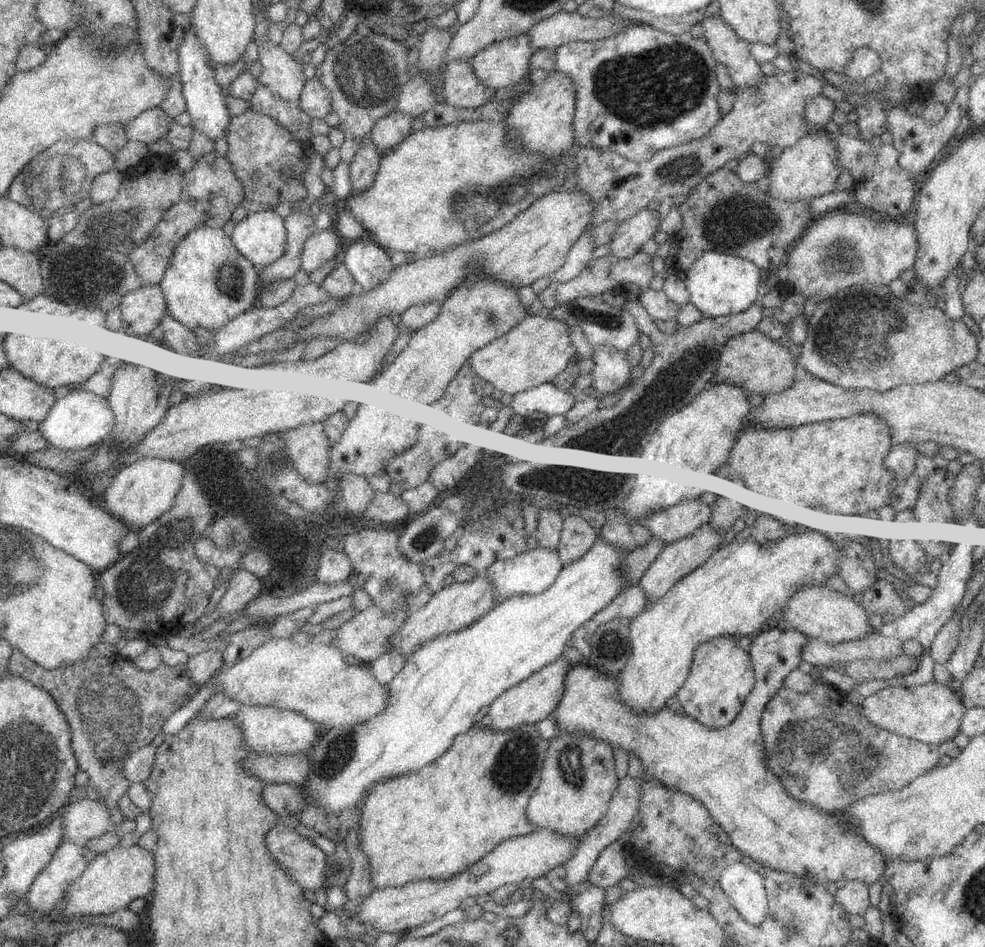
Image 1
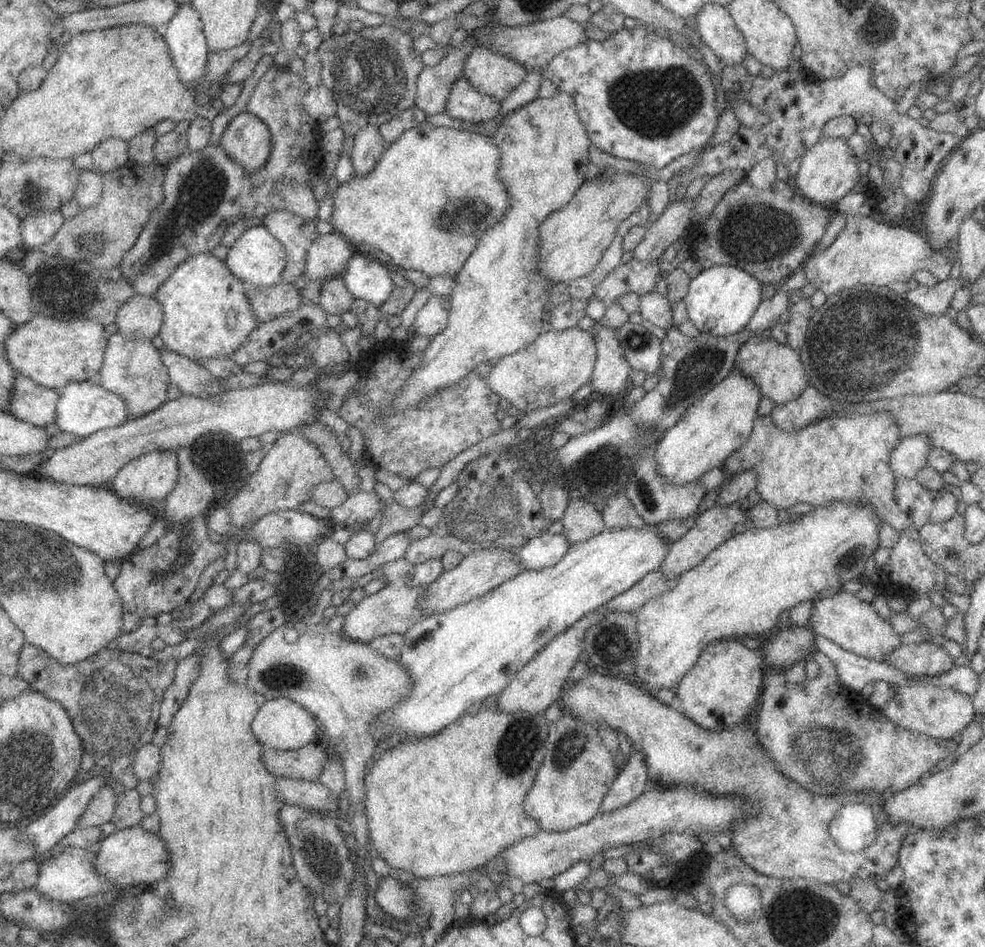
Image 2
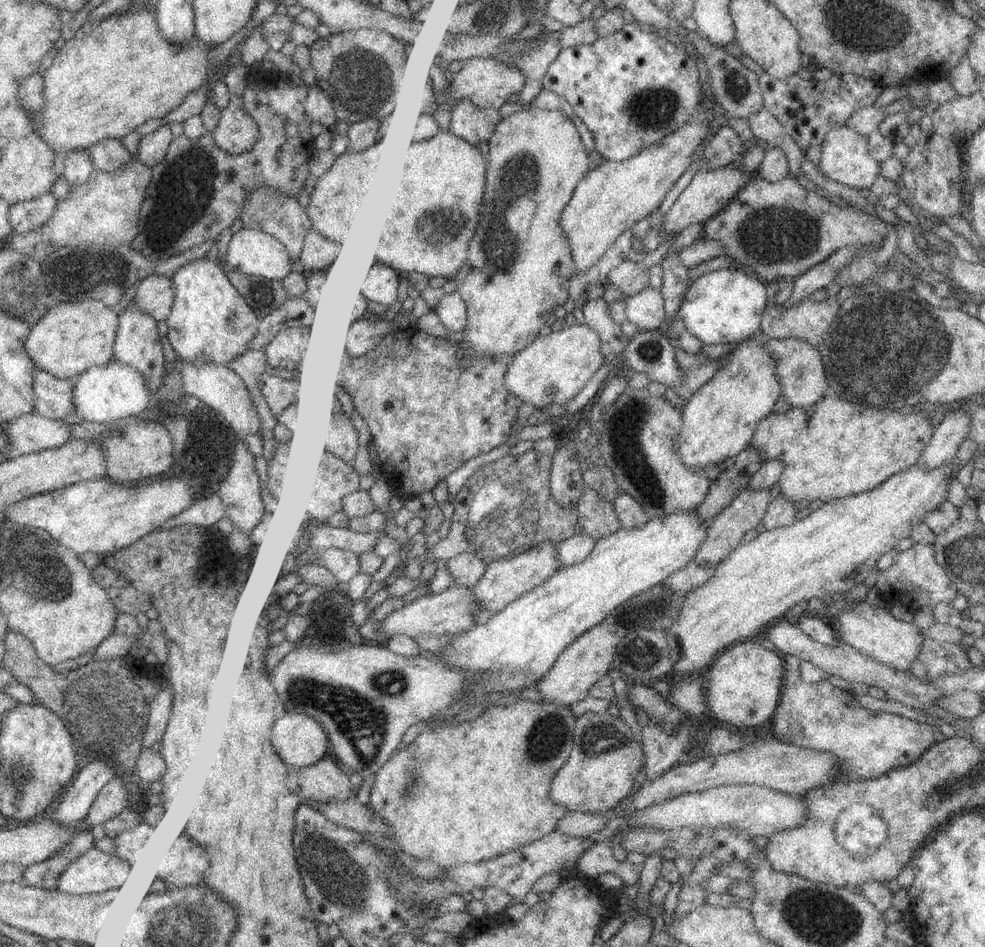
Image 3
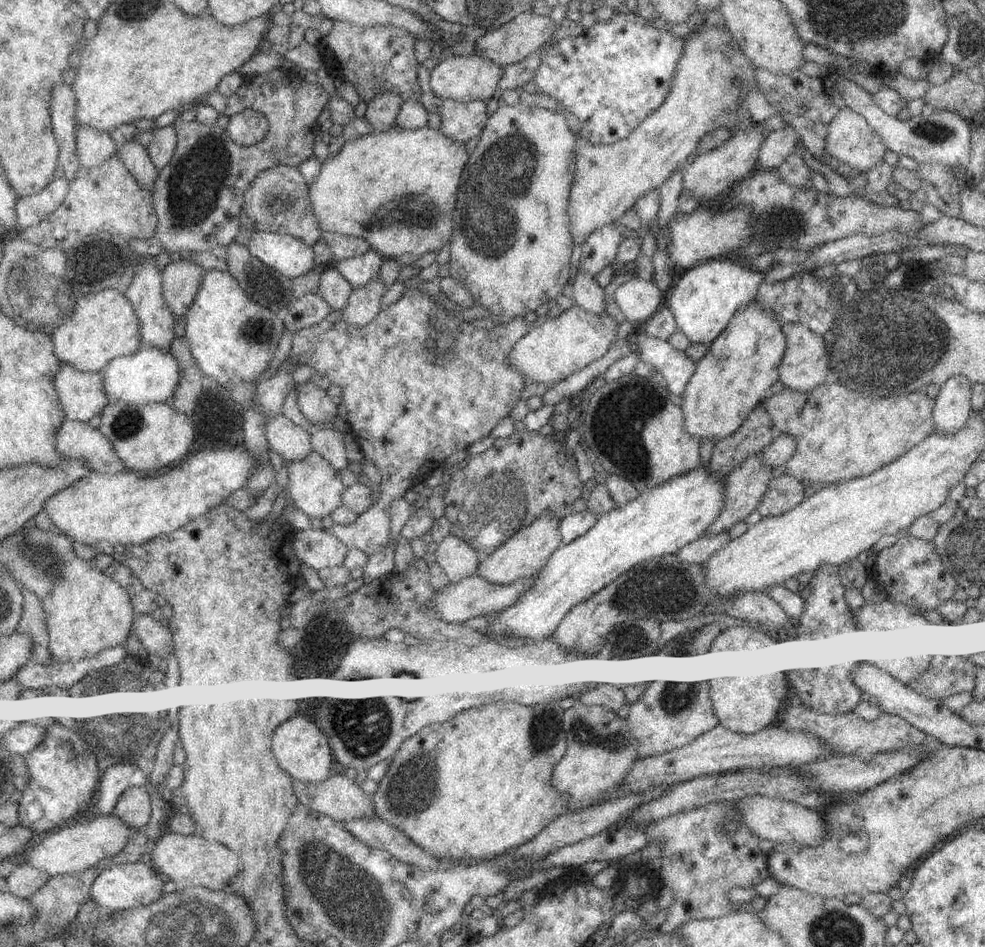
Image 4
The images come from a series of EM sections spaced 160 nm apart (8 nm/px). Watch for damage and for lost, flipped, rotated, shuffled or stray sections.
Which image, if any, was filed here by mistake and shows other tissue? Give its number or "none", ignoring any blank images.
none

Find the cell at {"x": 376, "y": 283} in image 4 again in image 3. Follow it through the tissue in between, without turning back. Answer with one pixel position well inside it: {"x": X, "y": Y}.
{"x": 360, "y": 339}

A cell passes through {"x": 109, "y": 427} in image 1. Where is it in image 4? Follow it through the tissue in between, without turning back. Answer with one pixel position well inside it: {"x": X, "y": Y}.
{"x": 150, "y": 377}

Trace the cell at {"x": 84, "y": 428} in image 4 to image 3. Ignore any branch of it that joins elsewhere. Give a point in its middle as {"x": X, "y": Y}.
{"x": 34, "y": 434}

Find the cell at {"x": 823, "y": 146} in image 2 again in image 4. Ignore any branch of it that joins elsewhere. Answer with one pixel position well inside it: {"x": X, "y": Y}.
{"x": 850, "y": 138}

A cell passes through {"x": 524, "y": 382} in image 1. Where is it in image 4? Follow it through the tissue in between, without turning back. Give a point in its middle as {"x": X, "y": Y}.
{"x": 546, "y": 355}

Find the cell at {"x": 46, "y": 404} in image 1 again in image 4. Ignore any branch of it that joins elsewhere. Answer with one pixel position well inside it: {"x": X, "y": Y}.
{"x": 82, "y": 395}

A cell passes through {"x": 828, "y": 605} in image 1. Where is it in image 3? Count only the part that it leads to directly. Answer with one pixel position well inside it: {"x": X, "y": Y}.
{"x": 872, "y": 630}

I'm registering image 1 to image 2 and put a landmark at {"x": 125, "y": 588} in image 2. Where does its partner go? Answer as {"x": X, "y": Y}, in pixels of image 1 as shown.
{"x": 116, "y": 598}

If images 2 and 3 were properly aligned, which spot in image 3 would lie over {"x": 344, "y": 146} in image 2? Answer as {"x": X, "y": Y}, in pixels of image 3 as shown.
{"x": 332, "y": 146}

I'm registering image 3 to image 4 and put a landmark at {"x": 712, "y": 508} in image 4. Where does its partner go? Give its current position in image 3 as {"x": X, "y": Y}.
{"x": 721, "y": 523}

